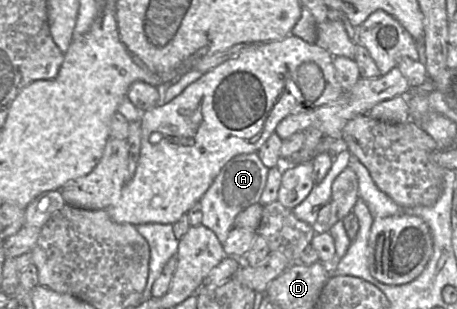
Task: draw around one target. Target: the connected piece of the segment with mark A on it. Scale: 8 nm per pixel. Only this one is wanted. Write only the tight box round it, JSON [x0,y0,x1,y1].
[200,153,269,244]

